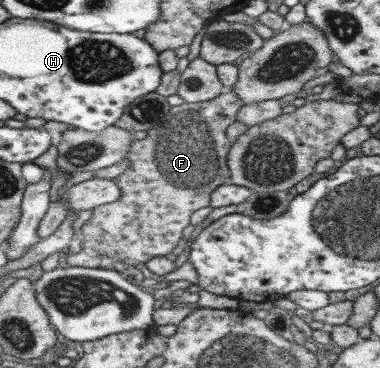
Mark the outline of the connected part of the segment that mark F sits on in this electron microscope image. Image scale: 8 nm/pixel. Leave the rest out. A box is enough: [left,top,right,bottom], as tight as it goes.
[73,90,242,263]

